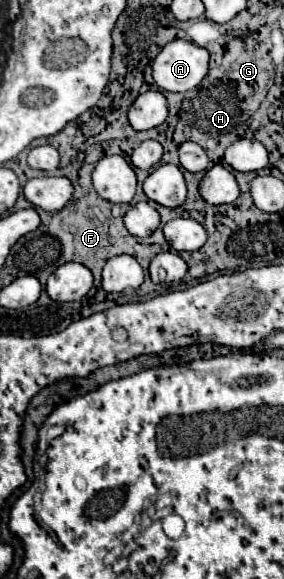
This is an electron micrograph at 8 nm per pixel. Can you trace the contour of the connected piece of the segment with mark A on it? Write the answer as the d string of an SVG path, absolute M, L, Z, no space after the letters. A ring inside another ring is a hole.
M188 40L168 42L152 62L152 76L160 90L188 92L208 74L210 52Z

